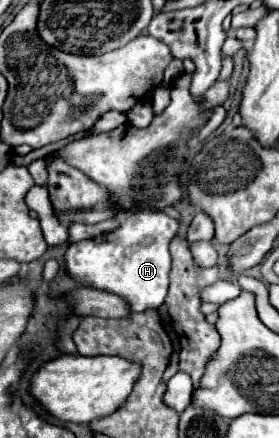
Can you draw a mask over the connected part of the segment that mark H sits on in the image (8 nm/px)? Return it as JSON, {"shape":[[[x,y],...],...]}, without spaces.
{"shape":[[[135,213],[115,231],[73,243],[65,253],[67,271],[101,291],[111,291],[127,299],[133,311],[157,309],[163,305],[169,287],[171,255],[169,243],[177,235],[179,222],[164,213]]]}

